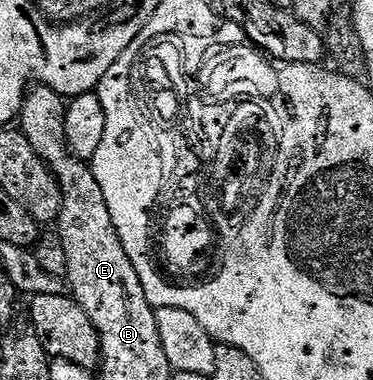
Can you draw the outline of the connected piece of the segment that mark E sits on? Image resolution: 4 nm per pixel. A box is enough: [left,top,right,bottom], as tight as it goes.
[20,86,144,312]

